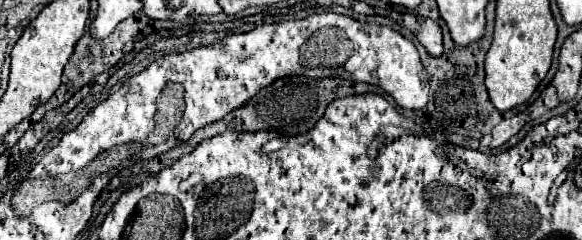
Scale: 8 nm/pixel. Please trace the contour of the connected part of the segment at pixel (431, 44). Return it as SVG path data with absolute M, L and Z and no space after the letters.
M431 18L425 20L417 20L413 34L417 36L417 40L425 46L425 50L431 56L441 56L443 54L443 42L441 42L441 28L437 22L433 22Z

